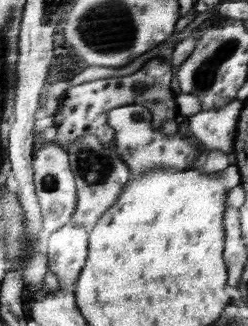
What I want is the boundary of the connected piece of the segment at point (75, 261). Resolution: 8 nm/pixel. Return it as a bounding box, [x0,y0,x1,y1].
[47,220,91,293]

